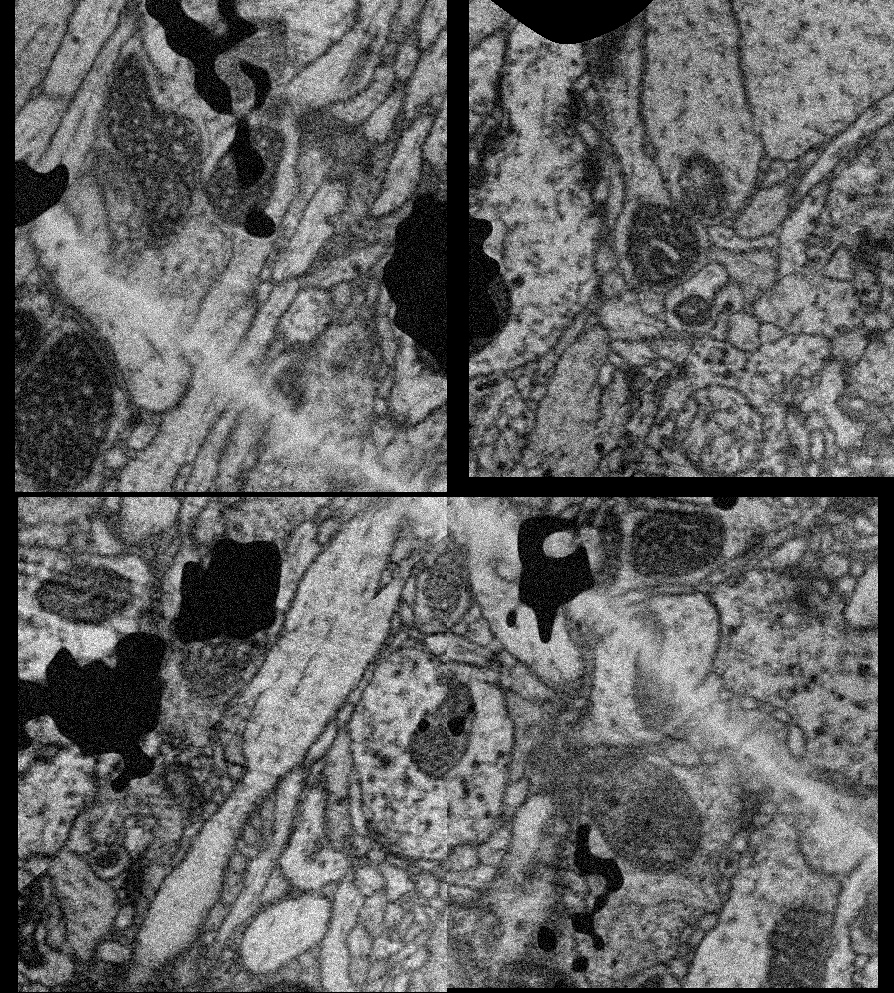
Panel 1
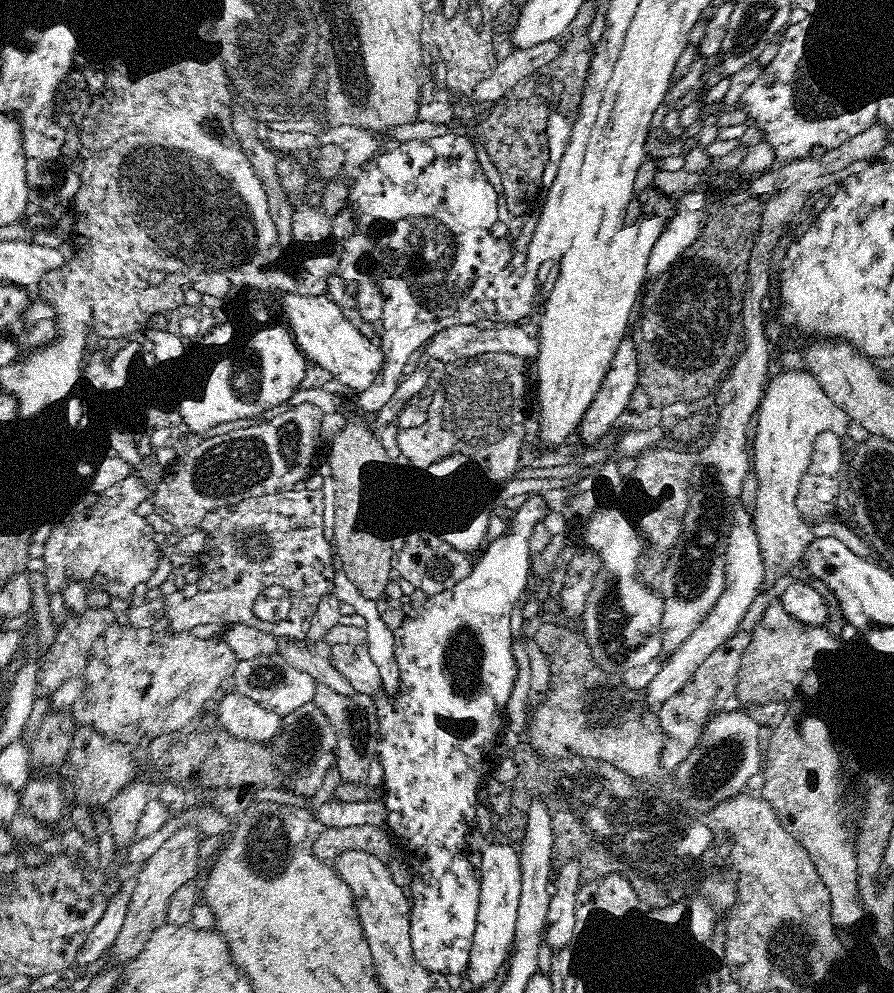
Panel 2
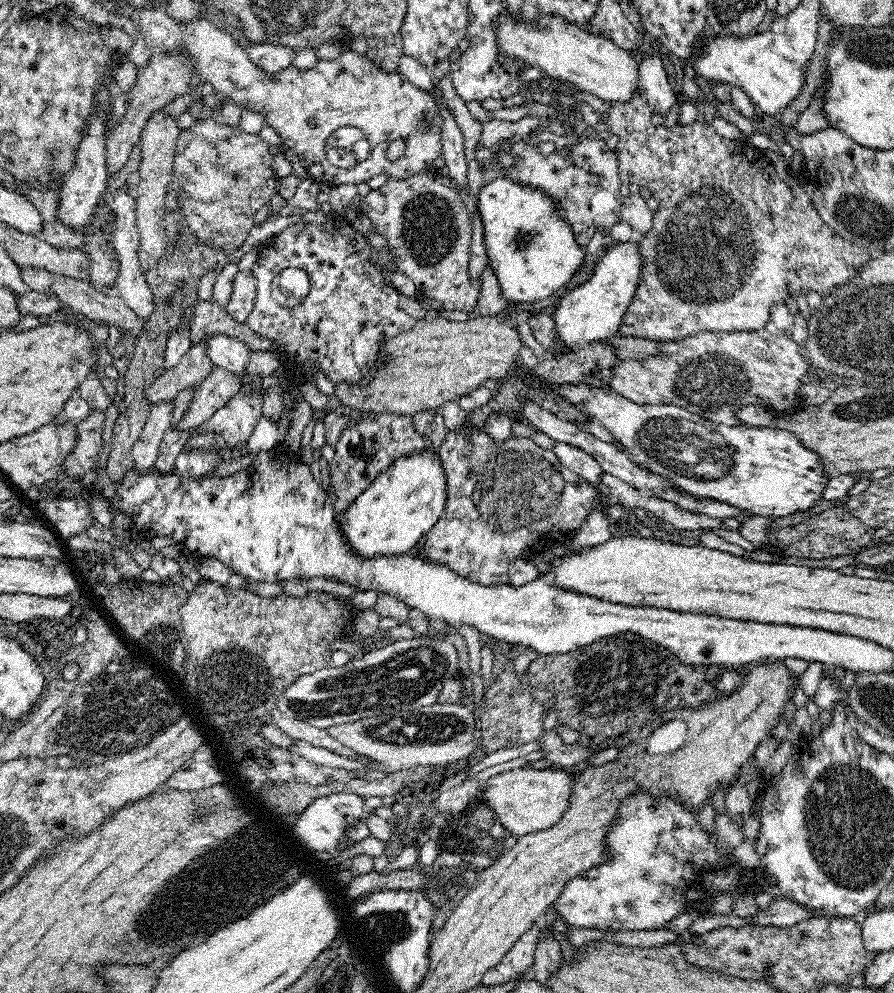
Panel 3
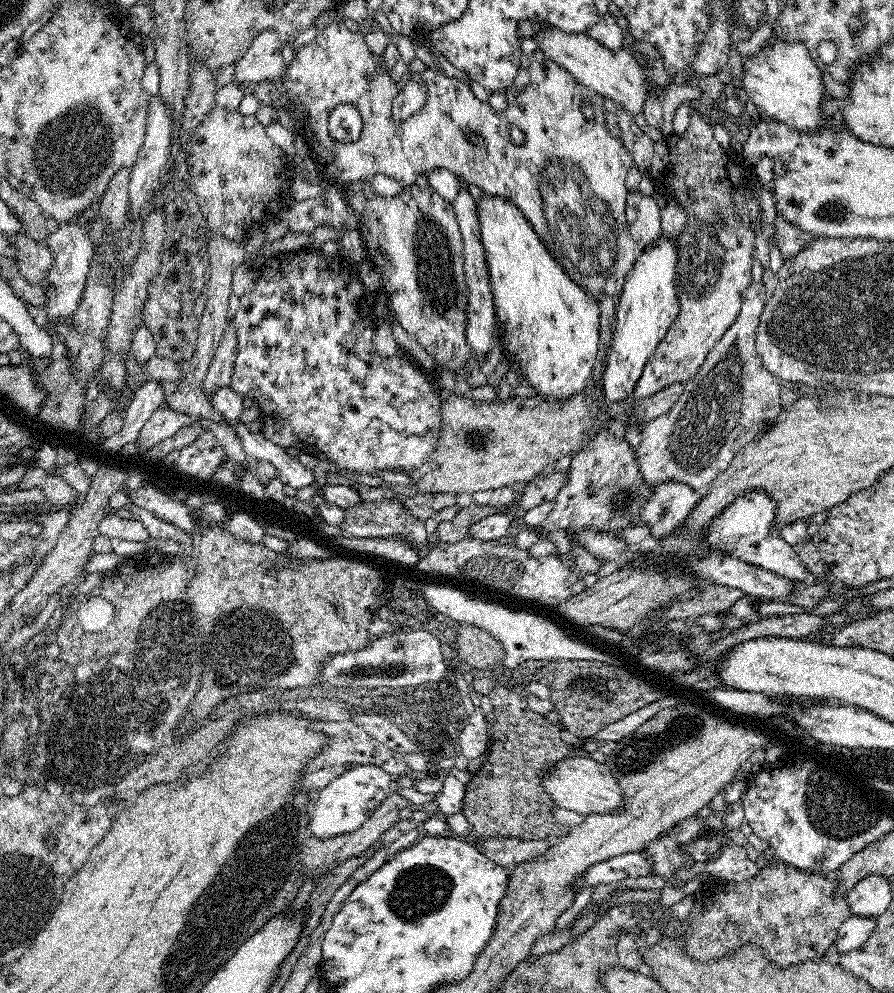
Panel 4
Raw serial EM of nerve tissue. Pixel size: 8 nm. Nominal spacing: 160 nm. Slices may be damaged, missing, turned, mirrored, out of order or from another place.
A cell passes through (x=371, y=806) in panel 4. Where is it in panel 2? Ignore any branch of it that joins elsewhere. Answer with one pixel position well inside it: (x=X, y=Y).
(x=807, y=604)

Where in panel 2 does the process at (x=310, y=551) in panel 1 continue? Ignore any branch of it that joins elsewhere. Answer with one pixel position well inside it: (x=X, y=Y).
(x=622, y=612)

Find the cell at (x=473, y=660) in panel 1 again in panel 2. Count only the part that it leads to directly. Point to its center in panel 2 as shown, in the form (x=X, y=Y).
(x=459, y=341)

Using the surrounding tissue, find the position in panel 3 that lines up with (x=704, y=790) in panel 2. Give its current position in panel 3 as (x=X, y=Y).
(x=181, y=735)

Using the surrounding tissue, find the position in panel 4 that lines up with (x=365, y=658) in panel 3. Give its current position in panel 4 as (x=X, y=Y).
(x=374, y=628)

